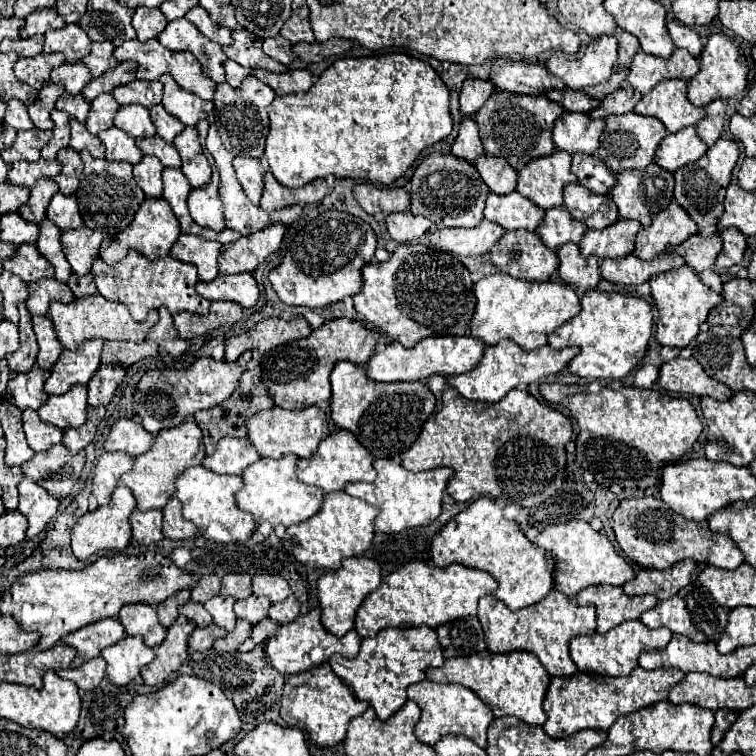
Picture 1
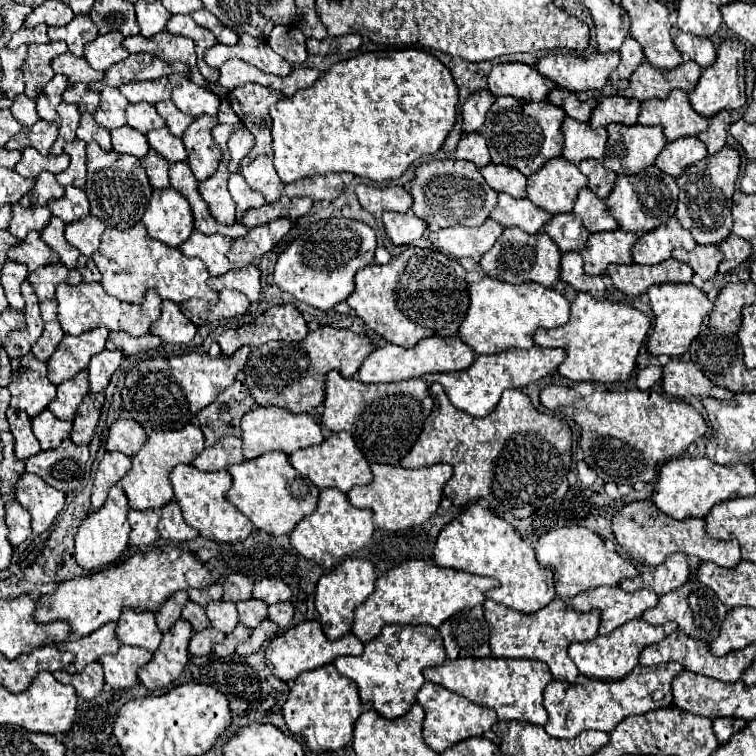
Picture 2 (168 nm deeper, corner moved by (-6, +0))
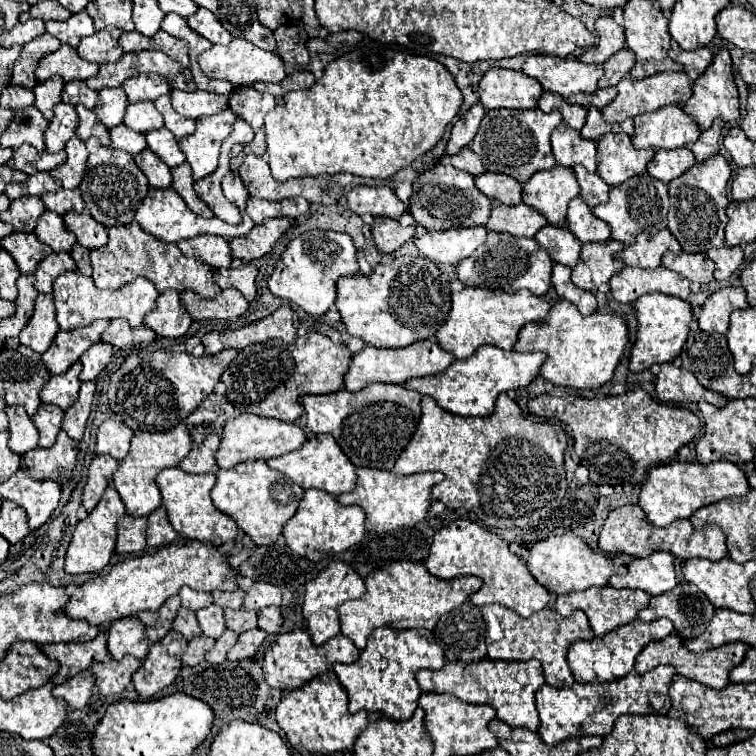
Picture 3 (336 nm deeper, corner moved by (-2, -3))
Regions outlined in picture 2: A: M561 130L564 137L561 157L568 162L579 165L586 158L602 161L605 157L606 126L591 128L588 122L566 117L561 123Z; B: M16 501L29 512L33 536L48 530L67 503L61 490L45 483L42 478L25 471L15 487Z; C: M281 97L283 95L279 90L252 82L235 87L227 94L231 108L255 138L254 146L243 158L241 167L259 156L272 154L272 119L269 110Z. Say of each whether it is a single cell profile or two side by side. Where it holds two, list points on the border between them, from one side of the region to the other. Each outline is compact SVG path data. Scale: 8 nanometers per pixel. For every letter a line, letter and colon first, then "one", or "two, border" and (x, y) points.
A: one
B: one
C: one

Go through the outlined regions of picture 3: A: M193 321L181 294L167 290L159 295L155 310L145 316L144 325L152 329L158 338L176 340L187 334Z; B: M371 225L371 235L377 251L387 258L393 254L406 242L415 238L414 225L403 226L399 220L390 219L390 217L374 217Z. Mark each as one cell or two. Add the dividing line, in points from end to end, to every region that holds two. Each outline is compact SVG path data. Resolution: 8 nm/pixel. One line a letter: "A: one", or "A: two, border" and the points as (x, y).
A: one
B: one

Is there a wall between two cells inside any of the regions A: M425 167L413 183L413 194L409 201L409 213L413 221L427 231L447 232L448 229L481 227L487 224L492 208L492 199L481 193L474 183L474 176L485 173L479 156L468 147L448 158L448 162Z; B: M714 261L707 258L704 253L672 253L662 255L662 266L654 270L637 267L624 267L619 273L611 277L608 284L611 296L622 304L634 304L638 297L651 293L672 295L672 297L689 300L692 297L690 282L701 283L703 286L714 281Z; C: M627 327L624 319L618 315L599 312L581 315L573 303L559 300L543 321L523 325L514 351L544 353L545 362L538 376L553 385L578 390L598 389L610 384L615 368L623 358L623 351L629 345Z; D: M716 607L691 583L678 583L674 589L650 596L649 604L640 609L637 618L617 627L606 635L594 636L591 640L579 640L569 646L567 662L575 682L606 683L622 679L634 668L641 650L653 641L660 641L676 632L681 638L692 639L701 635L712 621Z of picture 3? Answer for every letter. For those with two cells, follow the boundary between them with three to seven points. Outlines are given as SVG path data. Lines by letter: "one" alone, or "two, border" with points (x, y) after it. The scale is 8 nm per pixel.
A: two, border (448, 162), (456, 168), (466, 170), (473, 176)
B: two, border (662, 266), (675, 270), (690, 281)
C: one
D: two, border (637, 618), (648, 621), (659, 616), (665, 616), (672, 623), (674, 631)

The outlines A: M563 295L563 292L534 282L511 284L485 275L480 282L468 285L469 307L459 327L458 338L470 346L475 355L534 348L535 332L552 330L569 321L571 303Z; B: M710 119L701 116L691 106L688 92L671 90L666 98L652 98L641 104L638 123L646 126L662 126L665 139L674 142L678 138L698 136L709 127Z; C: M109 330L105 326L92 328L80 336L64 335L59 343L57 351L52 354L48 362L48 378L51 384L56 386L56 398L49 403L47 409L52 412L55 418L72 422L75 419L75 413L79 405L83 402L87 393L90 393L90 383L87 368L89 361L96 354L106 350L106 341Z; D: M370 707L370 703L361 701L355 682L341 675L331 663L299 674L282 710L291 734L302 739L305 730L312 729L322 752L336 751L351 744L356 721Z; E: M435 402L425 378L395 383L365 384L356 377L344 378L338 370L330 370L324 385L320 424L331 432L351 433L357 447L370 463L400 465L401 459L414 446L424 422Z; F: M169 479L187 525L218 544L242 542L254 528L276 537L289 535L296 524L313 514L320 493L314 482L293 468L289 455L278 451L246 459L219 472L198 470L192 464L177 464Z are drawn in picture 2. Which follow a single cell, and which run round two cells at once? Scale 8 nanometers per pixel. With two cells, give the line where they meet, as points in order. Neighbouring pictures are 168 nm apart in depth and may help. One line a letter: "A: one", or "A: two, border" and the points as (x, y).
A: one
B: one
C: two, border (86, 369), (82, 369), (70, 379), (62, 381), (56, 386)
D: one
E: one
F: two, border (226, 469), (231, 477), (231, 484), (226, 491), (226, 497), (255, 527)

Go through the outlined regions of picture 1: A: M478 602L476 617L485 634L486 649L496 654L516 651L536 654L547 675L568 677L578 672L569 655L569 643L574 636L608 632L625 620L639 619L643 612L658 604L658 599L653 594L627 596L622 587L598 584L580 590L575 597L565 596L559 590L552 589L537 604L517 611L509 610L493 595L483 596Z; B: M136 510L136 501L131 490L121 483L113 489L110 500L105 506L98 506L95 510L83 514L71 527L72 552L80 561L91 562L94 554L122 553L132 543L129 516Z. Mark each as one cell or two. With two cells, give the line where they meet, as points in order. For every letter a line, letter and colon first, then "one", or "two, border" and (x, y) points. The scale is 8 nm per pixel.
A: two, border (572, 597), (579, 605), (591, 604), (594, 607), (596, 632)
B: one

